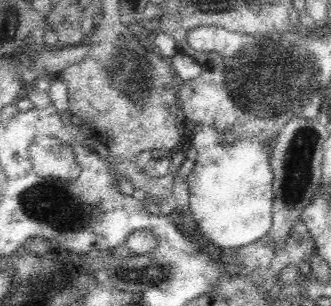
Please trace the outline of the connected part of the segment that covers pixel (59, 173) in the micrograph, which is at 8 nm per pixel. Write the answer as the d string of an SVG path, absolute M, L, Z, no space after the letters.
M37 135L29 147L29 159L37 177L59 181L73 181L81 177L79 157L75 149L61 143L61 139Z

